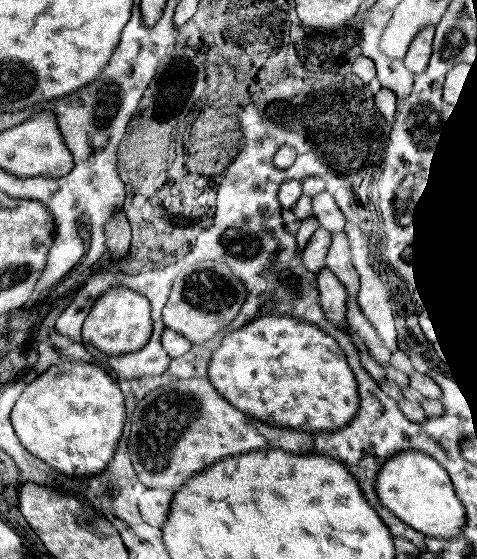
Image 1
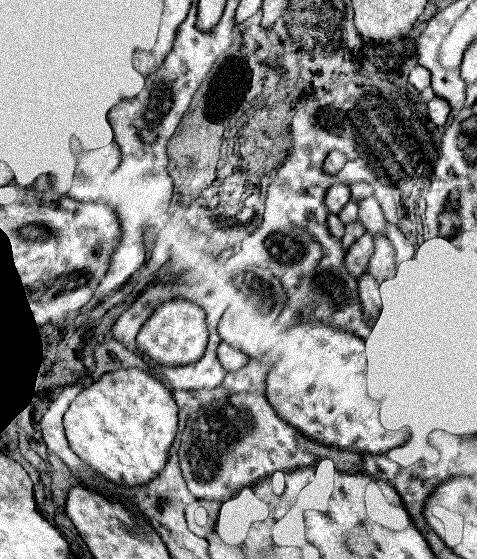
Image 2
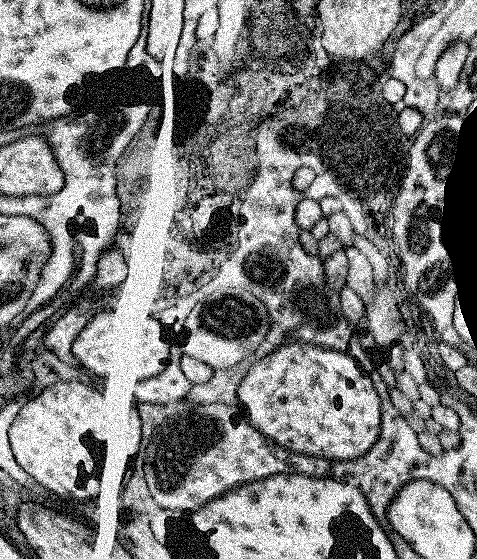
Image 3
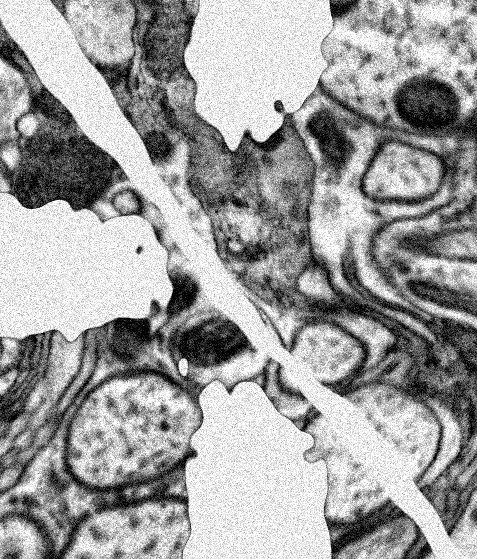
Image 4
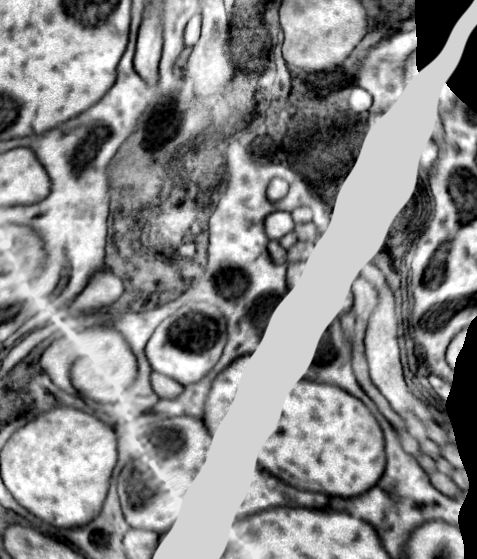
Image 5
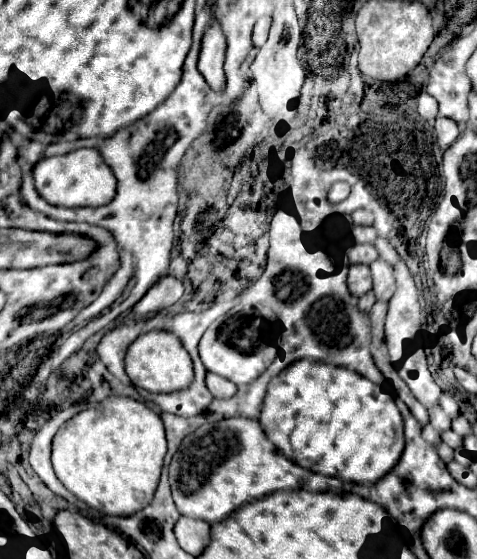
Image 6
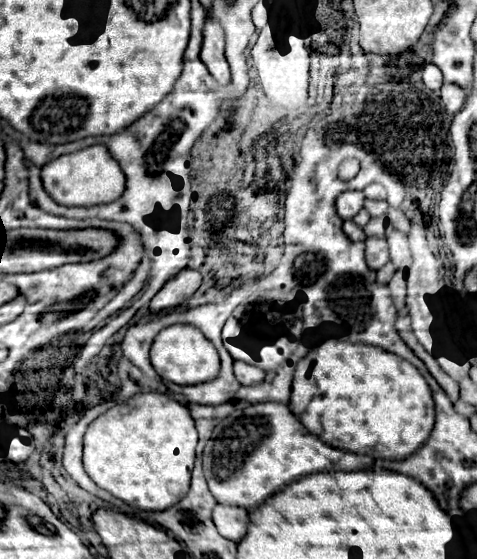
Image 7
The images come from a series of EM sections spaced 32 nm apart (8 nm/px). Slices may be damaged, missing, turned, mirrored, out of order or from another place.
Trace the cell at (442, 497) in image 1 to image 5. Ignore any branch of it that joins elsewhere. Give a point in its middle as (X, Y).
(443, 555)

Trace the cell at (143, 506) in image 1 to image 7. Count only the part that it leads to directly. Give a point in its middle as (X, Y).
(233, 522)

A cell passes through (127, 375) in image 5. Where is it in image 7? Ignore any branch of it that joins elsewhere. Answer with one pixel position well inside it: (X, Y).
(181, 356)

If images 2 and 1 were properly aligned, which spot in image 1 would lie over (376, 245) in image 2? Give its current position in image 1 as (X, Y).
(332, 235)

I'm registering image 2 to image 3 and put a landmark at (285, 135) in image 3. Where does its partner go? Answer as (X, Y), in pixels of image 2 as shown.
(318, 116)

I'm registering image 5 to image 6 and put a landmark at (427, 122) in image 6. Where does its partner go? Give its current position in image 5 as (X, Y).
(360, 114)

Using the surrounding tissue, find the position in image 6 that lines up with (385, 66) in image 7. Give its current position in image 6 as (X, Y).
(382, 91)

